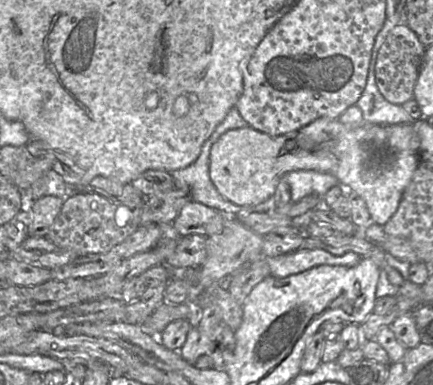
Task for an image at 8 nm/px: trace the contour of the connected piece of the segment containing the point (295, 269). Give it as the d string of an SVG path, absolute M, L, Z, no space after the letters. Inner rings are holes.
M299 248L286 254L265 258L270 268L270 275L278 278L301 273L320 265L354 267L361 259L359 254L352 251L335 255L320 248Z

